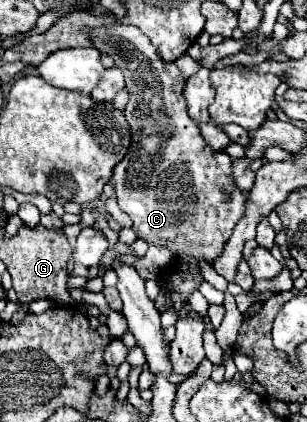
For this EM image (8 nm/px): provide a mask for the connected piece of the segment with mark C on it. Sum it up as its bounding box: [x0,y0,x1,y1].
[90,24,246,310]

